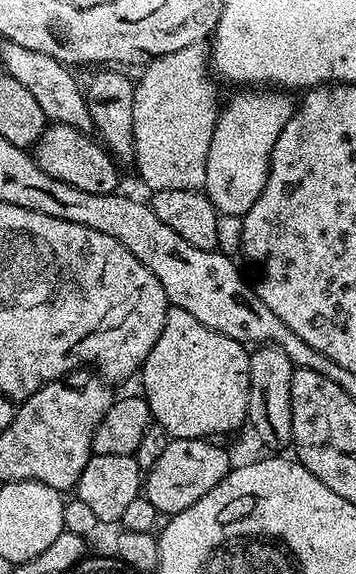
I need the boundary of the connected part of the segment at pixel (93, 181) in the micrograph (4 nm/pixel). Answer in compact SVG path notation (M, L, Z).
M49 124L34 146L38 167L42 167L46 175L78 187L78 191L90 191L94 195L117 192L121 188L120 173L116 170L117 162L99 140L96 142L91 141L92 139L89 134L78 131L70 125Z

